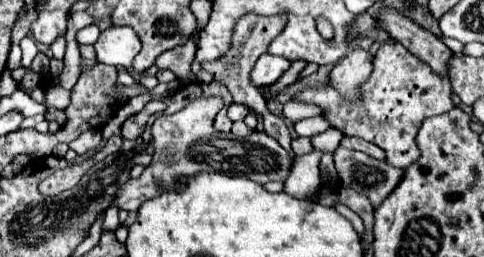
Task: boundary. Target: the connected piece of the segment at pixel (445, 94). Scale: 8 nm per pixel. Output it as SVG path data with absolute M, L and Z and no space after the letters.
M383 43L379 47L373 61L373 73L363 85L363 103L349 101L329 85L323 85L323 89L305 89L295 99L323 107L323 115L335 129L339 129L343 135L361 137L379 145L385 151L387 163L401 169L415 163L421 155L415 135L423 119L453 109L449 77L443 79L437 75L427 63L411 55L401 43Z

